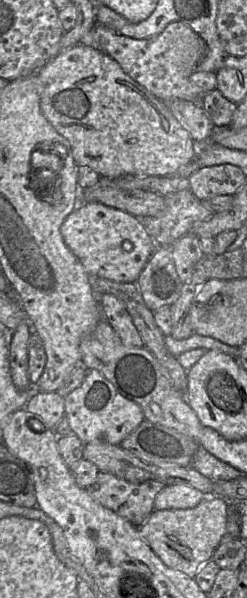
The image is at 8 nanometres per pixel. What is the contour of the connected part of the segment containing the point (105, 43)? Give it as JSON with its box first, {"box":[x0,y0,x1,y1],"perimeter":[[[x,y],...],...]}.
{"box":[95,22,206,103],"perimeter":[[[172,22],[156,37],[134,39],[97,23],[95,38],[100,50],[113,58],[125,73],[160,100],[181,99],[197,103],[201,100],[203,94],[192,84],[190,76],[203,59],[206,46],[202,38],[188,25]]]}

